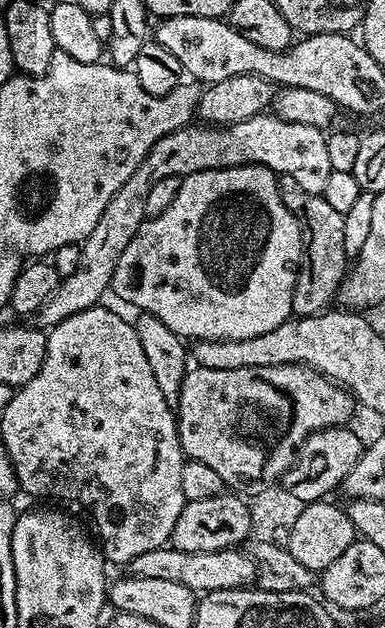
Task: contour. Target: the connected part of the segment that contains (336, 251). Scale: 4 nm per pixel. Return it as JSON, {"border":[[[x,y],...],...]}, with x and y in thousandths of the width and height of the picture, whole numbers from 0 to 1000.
{"border":[[[758,279],[722,282],[722,303],[738,330],[758,336],[784,363],[790,408],[758,470],[758,498],[764,505],[813,505],[816,500],[860,490],[857,478],[865,481],[875,475],[878,462],[888,459],[888,444],[904,433],[904,411],[894,400],[896,349],[834,311],[790,304],[790,298],[779,298]]]}

